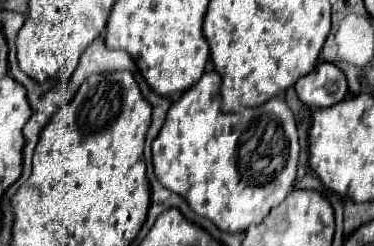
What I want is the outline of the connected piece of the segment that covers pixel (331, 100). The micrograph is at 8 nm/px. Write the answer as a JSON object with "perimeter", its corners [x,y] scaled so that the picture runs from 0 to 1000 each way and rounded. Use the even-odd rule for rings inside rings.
{"perimeter":[[[856,252],[829,301],[791,333],[797,398],[829,439],[877,439],[930,374],[920,293],[882,252]]]}

